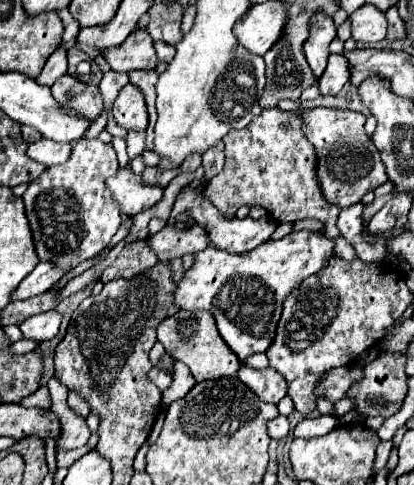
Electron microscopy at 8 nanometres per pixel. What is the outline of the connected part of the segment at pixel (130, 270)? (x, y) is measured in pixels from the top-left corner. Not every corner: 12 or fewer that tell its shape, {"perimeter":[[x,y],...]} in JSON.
{"perimeter":[[144,239],[126,245],[100,281],[132,279],[158,257]]}

